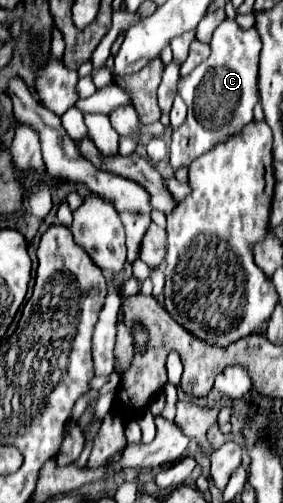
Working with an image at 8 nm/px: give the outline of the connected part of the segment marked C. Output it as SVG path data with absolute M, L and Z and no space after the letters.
M224 19L212 35L212 41L210 41L212 53L210 53L210 57L206 61L202 61L188 77L180 77L178 93L184 99L184 103L188 105L188 117L172 133L170 163L172 163L174 169L178 169L182 165L188 167L196 157L208 153L212 147L216 147L218 143L222 143L228 137L236 135L244 125L248 125L252 121L252 109L260 101L260 95L258 95L258 63L261 48L262 43L256 27L242 31L236 21Z

